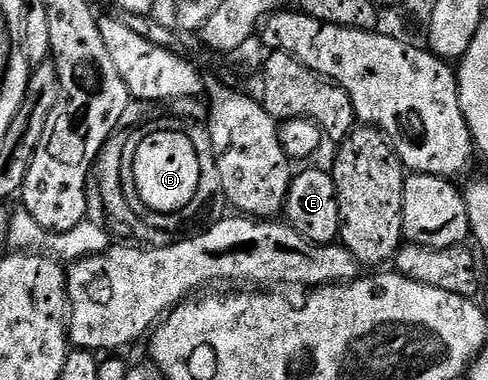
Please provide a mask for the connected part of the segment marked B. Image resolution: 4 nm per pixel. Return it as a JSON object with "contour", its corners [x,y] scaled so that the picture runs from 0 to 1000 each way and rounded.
{"contour":[[[373,342],[320,347],[287,374],[279,395],[275,453],[283,524],[293,539],[301,537],[309,561],[371,555],[393,532],[410,476],[410,434],[400,387]]]}

